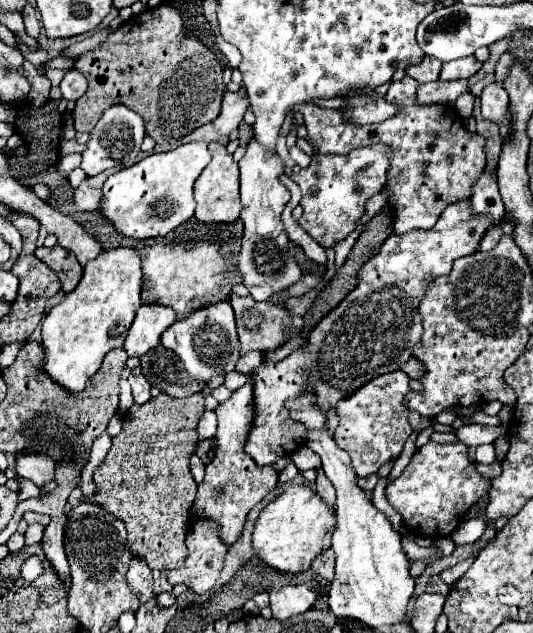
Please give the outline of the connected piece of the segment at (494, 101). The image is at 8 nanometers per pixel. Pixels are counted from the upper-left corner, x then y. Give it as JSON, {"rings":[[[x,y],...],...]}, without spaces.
{"rings":[[[493,82],[489,86],[483,88],[483,94],[481,94],[481,114],[491,120],[491,122],[499,122],[505,114],[509,106],[509,96],[503,88],[501,82]]]}

